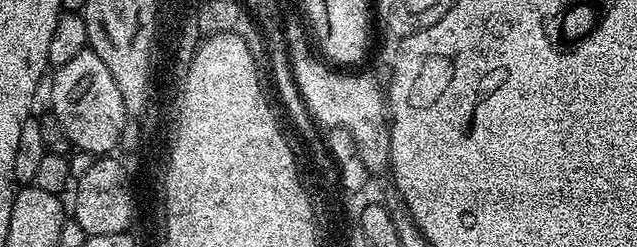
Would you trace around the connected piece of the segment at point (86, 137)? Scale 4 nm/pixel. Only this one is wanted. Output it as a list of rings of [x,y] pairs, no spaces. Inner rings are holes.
[[[95,52],[76,54],[72,62],[64,62],[53,69],[54,81],[50,84],[52,114],[68,134],[71,145],[79,152],[110,154],[119,147],[126,125],[126,107],[120,90],[108,74],[108,66],[100,62]]]

